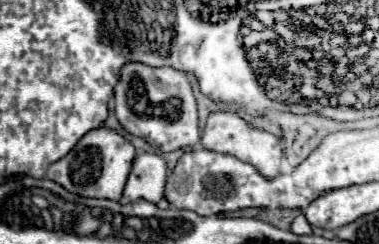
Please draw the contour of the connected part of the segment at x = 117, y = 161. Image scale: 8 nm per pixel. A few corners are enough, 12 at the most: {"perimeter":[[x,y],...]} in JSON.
{"perimeter":[[101,126],[47,178],[83,198],[119,200],[135,148]]}

